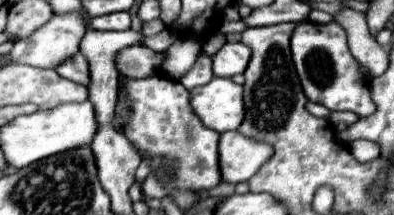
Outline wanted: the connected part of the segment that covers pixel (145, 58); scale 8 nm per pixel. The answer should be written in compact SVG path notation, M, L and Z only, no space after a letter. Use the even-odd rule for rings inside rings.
M127 46L117 52L115 64L117 70L127 78L141 78L159 72L163 58L165 58L163 52L153 52L147 46Z

